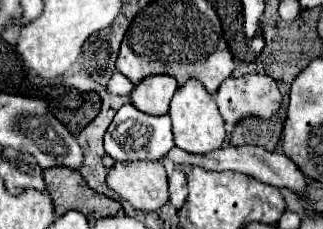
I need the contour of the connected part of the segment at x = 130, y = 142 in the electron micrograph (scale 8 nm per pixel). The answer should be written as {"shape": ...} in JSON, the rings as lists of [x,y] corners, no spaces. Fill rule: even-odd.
{"shape":[[[124,104],[112,124],[108,126],[108,132],[104,136],[104,148],[106,154],[112,156],[116,162],[124,160],[162,160],[172,148],[174,148],[174,136],[172,136],[172,122],[170,116],[150,116],[134,108],[134,104]]]}

